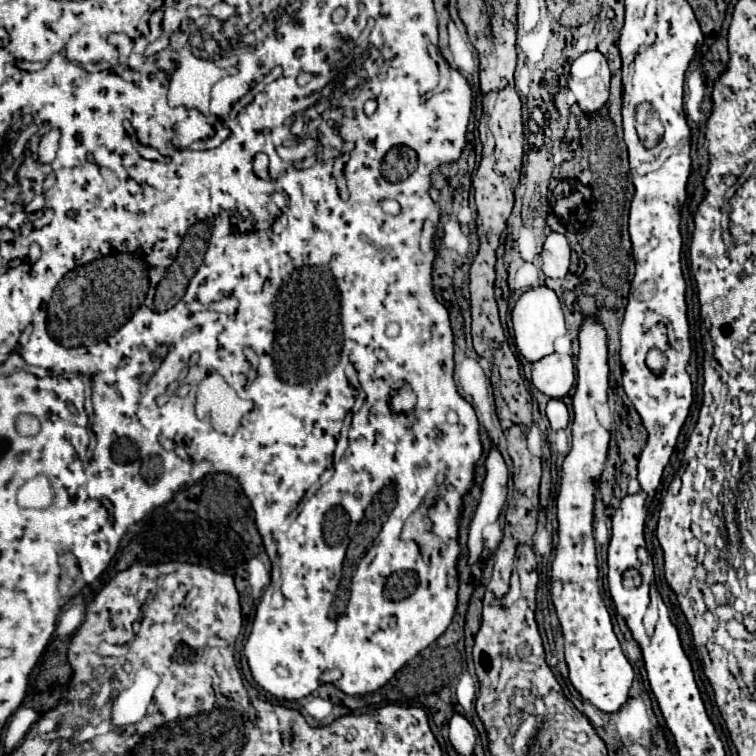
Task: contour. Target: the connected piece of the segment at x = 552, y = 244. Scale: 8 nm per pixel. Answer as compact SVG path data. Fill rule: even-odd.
M548 234L542 250L542 272L548 278L564 278L570 266L570 246L564 234Z

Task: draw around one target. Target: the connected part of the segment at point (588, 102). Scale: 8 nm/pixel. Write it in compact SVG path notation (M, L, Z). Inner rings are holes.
M600 52L580 54L572 62L568 86L586 114L600 110L608 100L610 88L610 68L606 58Z

